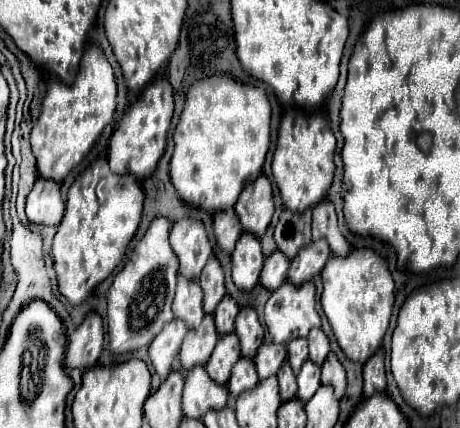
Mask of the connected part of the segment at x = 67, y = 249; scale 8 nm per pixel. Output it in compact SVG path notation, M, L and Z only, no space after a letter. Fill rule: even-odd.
M107 156L97 158L87 170L83 170L75 182L69 188L67 194L67 208L65 216L57 228L57 234L53 238L53 262L55 262L55 272L59 280L59 290L61 294L71 302L71 304L81 304L87 294L103 282L115 266L123 260L127 252L127 244L131 242L133 234L137 232L137 226L141 222L141 210L143 210L143 188L133 174L113 174L109 168Z

